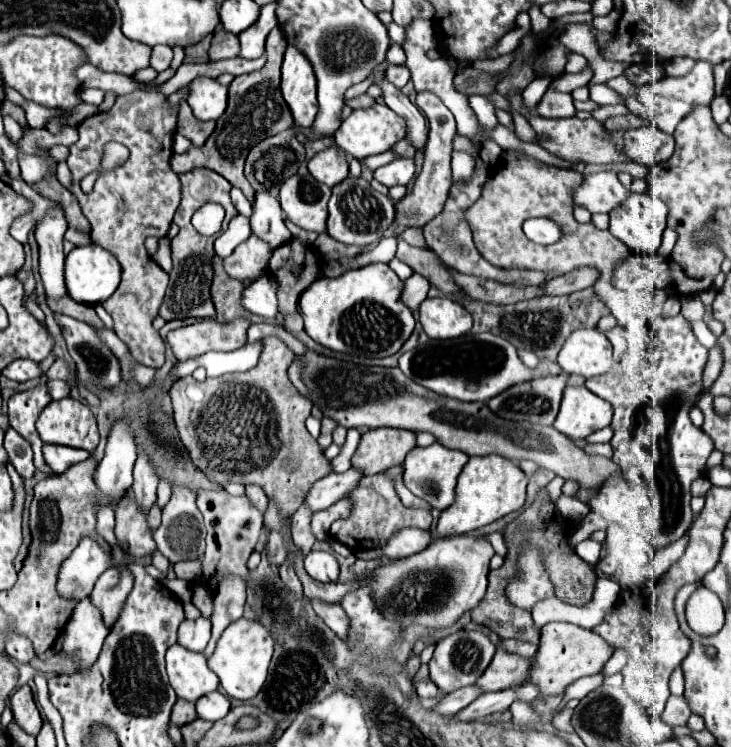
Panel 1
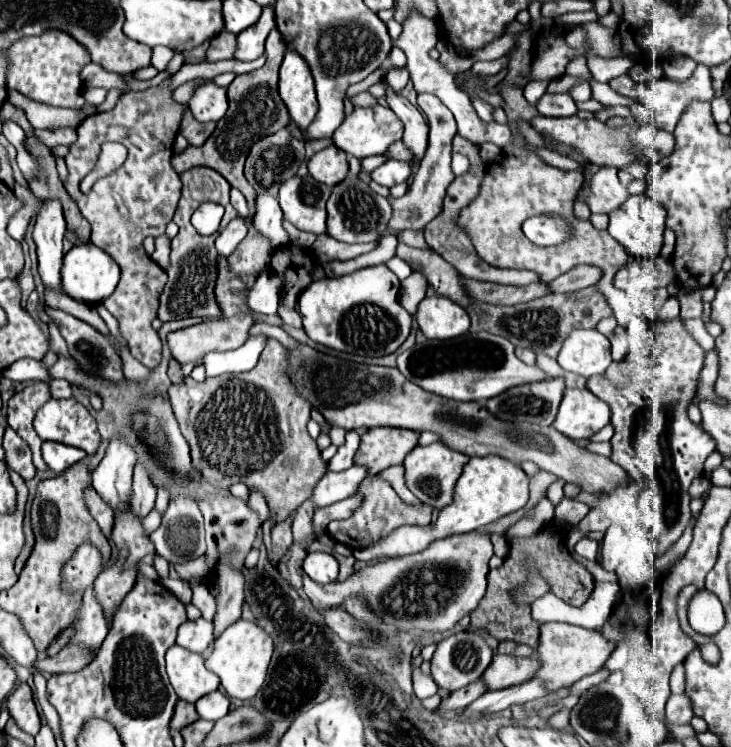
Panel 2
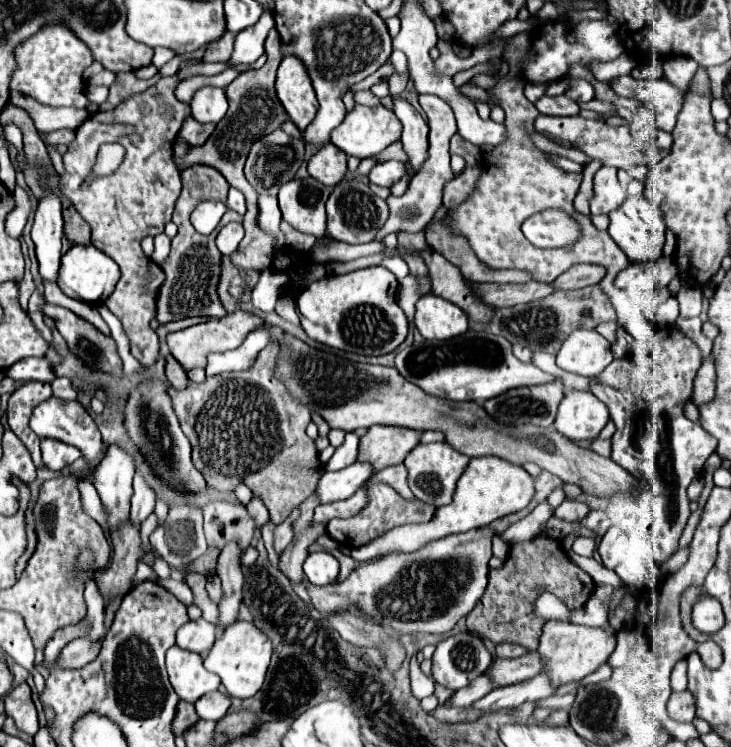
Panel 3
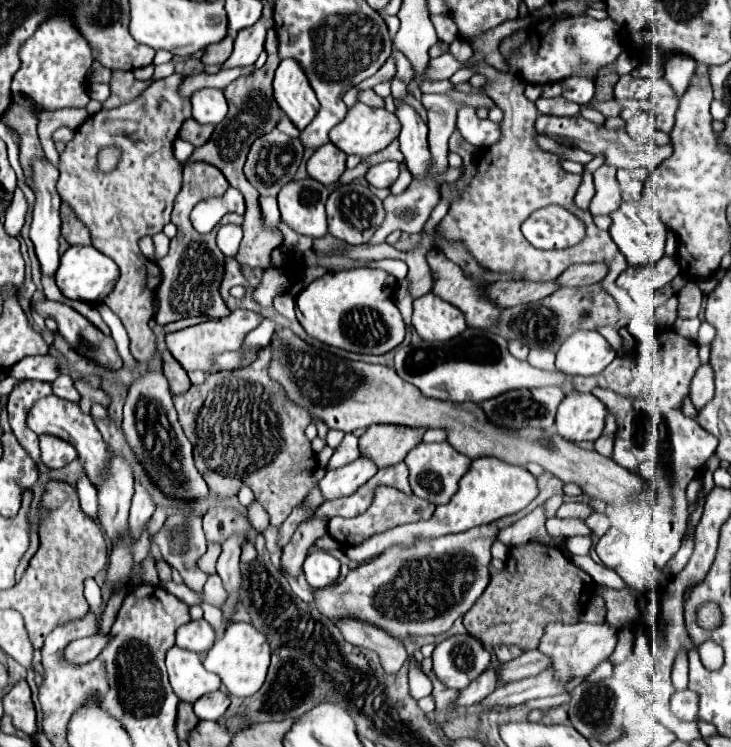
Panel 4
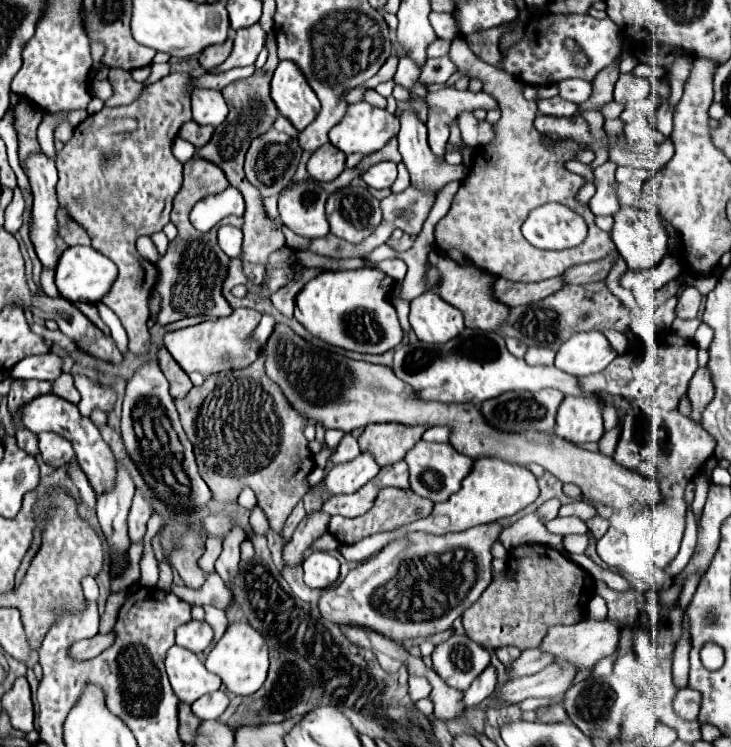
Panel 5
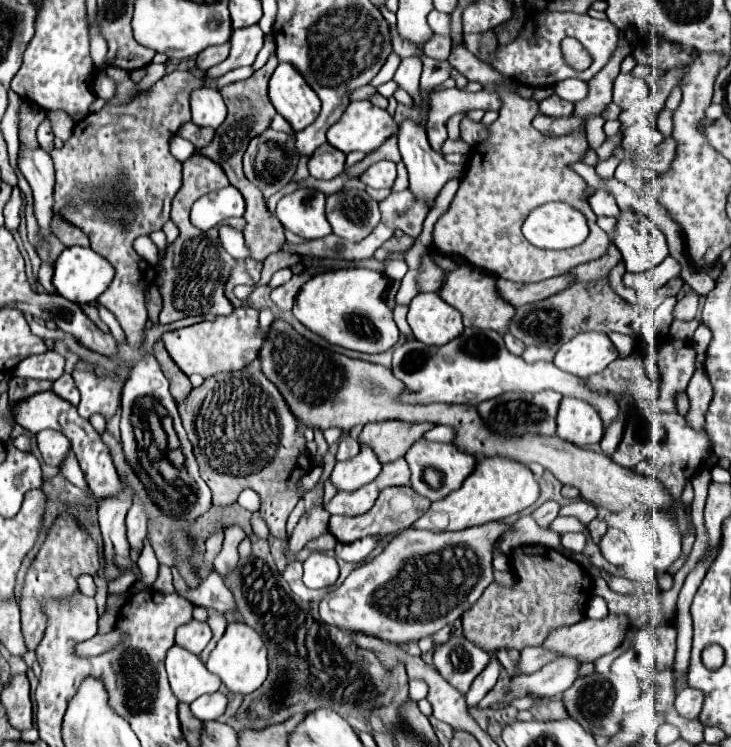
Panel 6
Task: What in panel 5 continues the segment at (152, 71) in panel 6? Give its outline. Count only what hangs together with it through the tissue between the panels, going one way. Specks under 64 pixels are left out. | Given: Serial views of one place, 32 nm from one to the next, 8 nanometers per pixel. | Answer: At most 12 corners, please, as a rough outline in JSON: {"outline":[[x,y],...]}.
{"outline":[[170,64],[151,65],[145,87],[170,74]]}

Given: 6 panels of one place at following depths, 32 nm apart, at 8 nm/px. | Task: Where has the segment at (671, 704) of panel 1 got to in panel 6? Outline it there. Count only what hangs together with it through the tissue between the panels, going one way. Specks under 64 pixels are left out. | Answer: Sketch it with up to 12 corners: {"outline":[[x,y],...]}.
{"outline":[[686,686],[674,708],[684,718],[698,718],[704,692]]}

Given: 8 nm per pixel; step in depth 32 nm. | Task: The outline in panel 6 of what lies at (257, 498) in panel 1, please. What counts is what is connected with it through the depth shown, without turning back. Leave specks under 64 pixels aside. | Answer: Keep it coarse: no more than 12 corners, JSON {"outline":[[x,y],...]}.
{"outline":[[260,514],[252,516],[252,530],[258,538],[268,540],[268,526],[260,520]]}

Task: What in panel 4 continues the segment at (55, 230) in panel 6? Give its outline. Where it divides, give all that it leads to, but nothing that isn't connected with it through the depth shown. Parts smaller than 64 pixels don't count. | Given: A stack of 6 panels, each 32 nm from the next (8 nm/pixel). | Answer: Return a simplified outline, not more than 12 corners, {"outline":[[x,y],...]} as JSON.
{"outline":[[60,206],[60,232],[70,246],[90,244],[90,232]]}

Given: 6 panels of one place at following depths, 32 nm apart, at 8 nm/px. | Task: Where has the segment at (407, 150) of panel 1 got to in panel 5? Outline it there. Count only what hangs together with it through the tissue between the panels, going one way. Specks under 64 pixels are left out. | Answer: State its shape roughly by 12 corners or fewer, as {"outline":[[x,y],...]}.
{"outline":[[392,138],[384,148],[364,156],[356,170],[366,172],[382,160],[402,162],[398,140]]}

